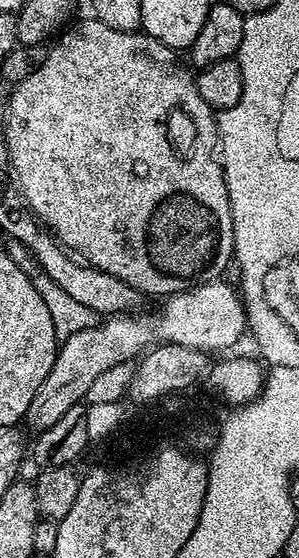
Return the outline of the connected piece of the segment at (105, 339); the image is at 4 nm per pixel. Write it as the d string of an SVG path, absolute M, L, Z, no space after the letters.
M217 279L210 284L191 288L189 292L165 297L159 312L139 311L137 314L107 316L62 342L56 362L52 362L52 370L48 370L48 378L40 382L40 390L36 390L32 406L28 406L25 423L30 423L34 430L41 430L60 422L60 418L68 414L72 406L86 400L89 388L100 374L119 362L141 357L156 344L179 344L207 354L232 347L241 338L242 332L244 336L247 331L246 306L235 285L233 288L230 284L222 283L221 279Z

